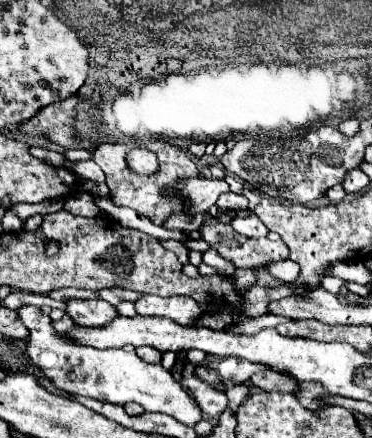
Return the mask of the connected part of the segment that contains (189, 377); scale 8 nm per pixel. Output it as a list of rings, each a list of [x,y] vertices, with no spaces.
[[[185,360],[185,368],[182,371],[182,386],[191,392],[191,396],[195,398],[195,402],[201,406],[201,410],[207,416],[215,418],[215,416],[223,414],[227,408],[225,393],[205,384],[197,377],[195,370],[196,368],[189,368],[189,360]]]

